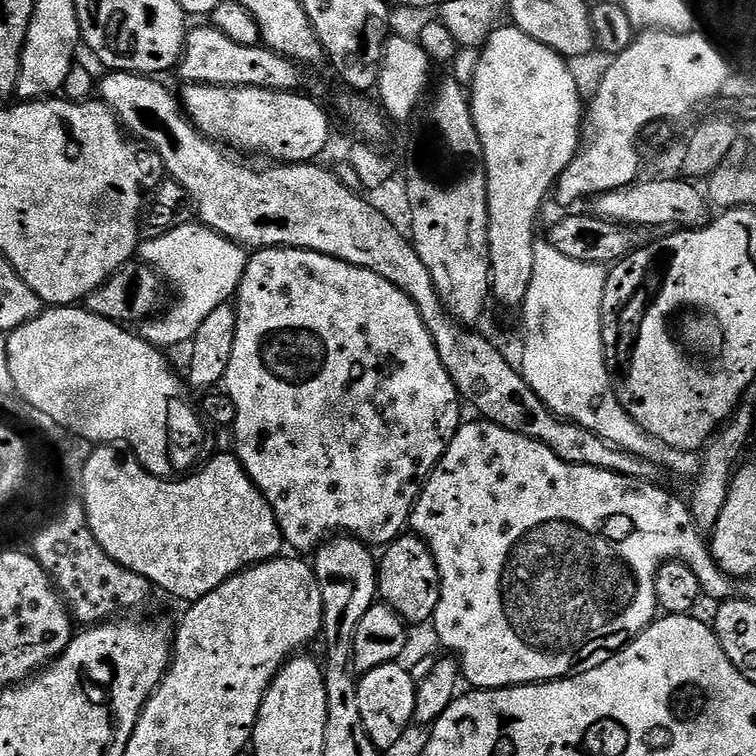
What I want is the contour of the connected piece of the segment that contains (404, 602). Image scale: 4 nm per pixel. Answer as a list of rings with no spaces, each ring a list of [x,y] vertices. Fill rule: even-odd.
[[[401,534],[379,553],[376,566],[376,590],[379,599],[398,613],[404,623],[427,625],[440,597],[440,575],[428,543],[415,534]]]

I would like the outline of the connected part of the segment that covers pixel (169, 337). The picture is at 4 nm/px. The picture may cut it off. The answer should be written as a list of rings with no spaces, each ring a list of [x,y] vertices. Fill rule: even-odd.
[[[189,222],[160,236],[145,239],[139,245],[138,256],[164,277],[171,291],[172,288],[176,291],[172,309],[170,304],[163,314],[142,324],[144,339],[155,348],[168,350],[171,344],[187,345],[198,332],[198,326],[202,326],[203,319],[235,297],[236,287],[242,282],[242,274],[248,265],[249,253],[244,245],[227,240],[213,228]]]

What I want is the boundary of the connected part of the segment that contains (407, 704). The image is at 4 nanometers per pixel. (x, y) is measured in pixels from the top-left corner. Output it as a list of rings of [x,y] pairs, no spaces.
[[[400,662],[383,664],[363,673],[358,680],[358,706],[362,713],[362,726],[366,726],[370,742],[374,742],[374,746],[384,754],[388,754],[403,738],[408,727],[413,727],[416,718],[414,706],[418,681],[412,677],[411,671],[402,665]]]

